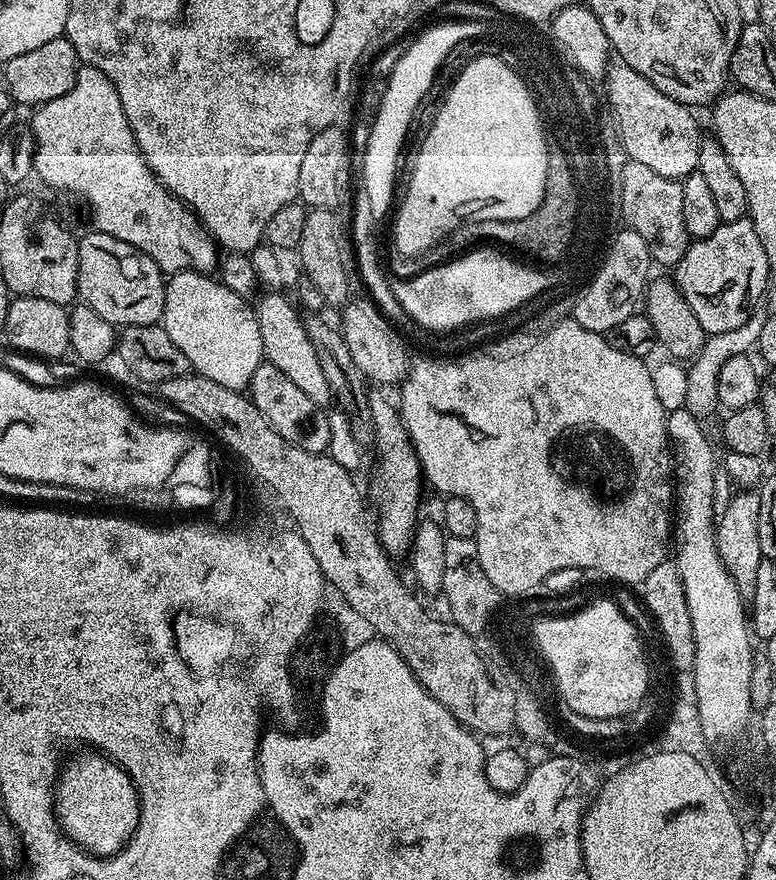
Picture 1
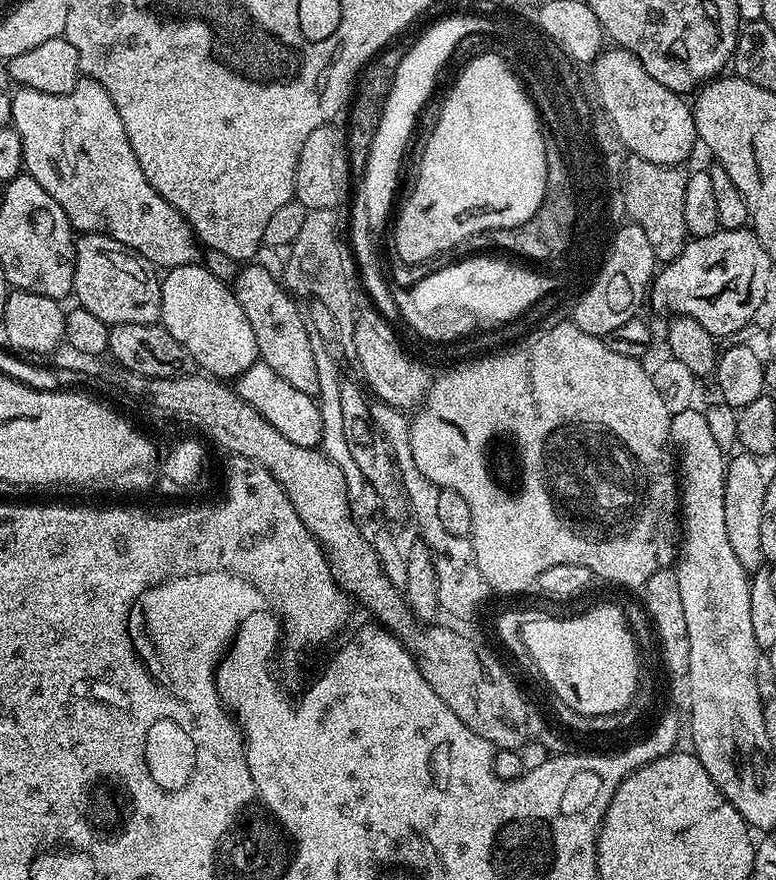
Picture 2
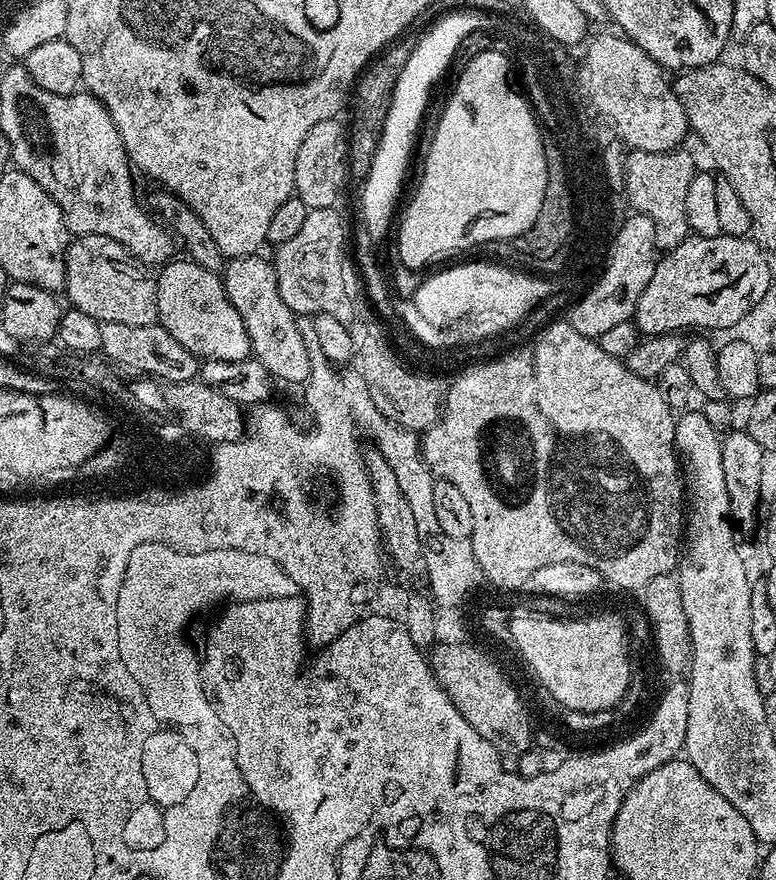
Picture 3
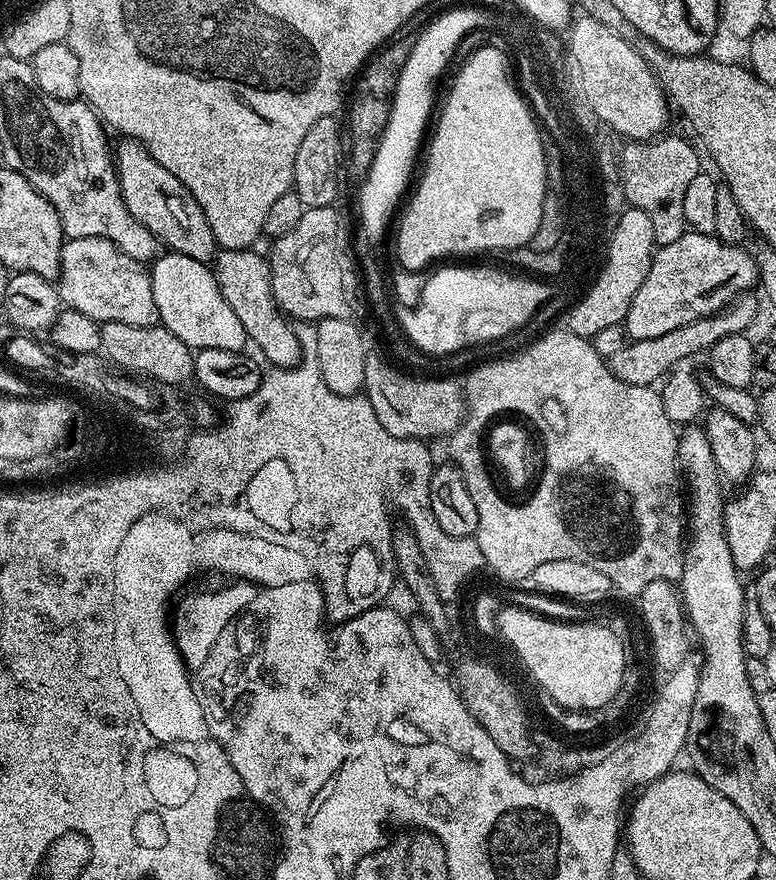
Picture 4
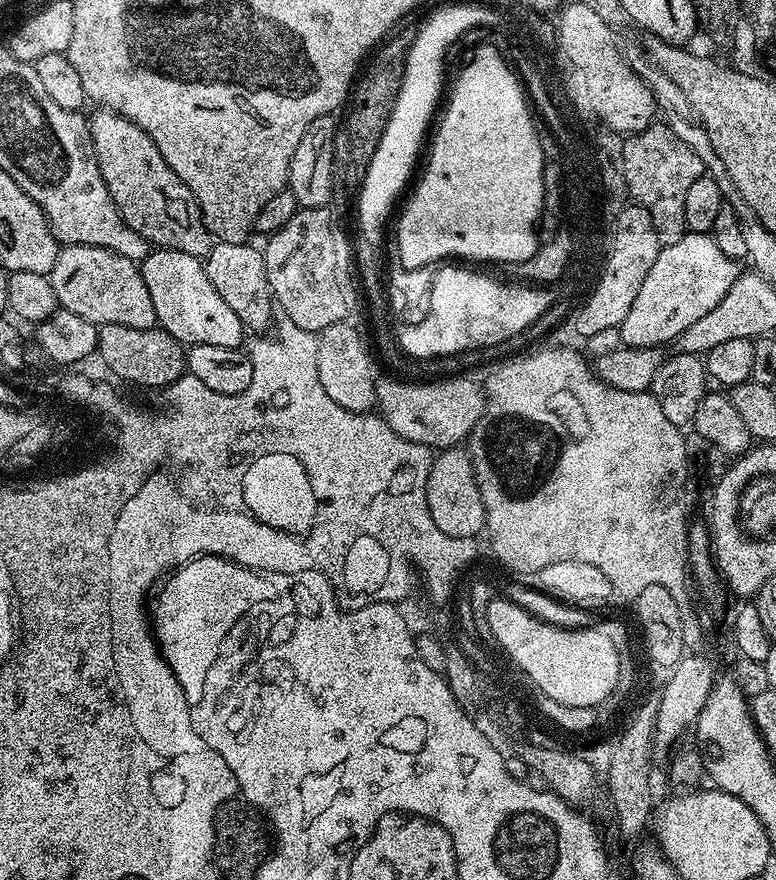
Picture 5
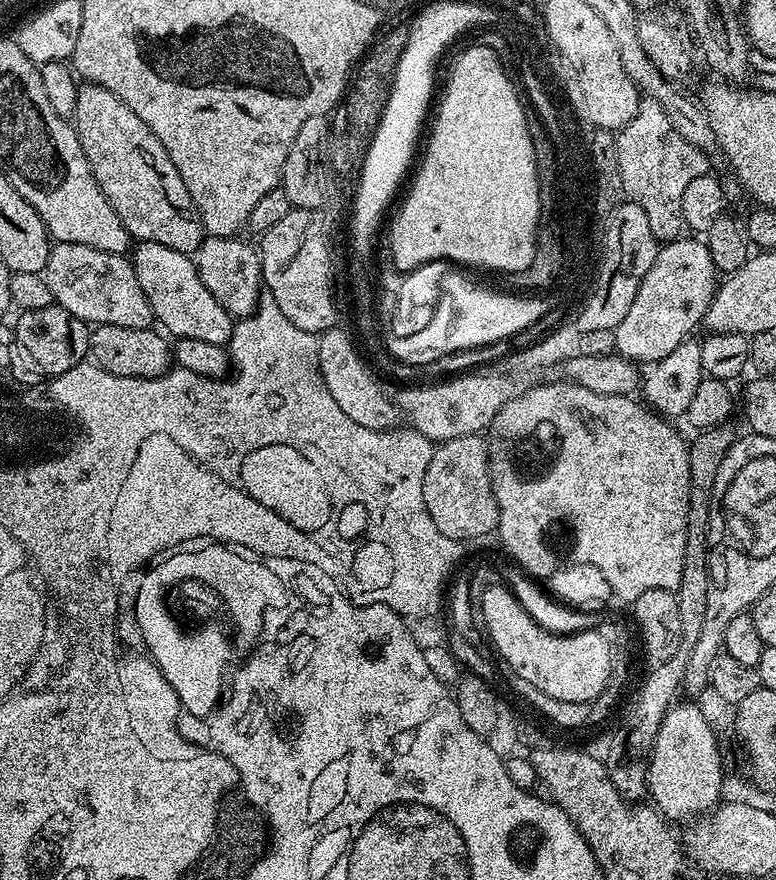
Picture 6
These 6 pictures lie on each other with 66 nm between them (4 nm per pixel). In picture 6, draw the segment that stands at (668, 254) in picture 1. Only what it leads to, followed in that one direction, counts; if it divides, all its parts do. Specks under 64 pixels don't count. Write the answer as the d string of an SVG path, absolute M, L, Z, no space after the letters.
M629 124L615 133L618 170L621 172L621 186L627 199L633 204L642 206L646 210L646 218L650 222L650 230L658 242L677 239L685 231L682 218L682 194L686 185L694 178L709 175L709 153L698 146L691 145L686 138L675 130L671 124L669 128L632 128Z

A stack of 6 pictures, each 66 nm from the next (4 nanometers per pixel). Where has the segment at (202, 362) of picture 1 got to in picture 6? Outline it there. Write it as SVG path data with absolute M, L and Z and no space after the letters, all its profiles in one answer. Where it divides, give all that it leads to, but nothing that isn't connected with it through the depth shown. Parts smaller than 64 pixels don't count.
M149 240L137 243L135 248L130 259L138 274L142 294L146 294L152 307L155 323L161 324L159 327L165 333L173 332L176 338L199 338L202 342L227 345L232 339L233 317L220 305L218 298L214 298L214 294L202 286L195 263L185 253Z

